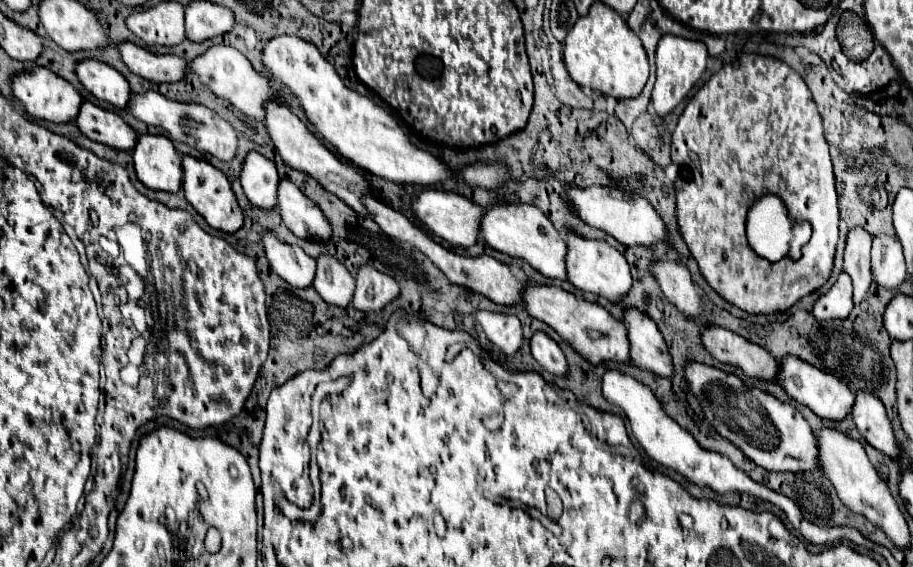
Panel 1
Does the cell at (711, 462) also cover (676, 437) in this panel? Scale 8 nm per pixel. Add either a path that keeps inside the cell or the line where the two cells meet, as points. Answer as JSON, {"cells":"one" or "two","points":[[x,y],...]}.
{"cells":"one","points":[[693,455]]}

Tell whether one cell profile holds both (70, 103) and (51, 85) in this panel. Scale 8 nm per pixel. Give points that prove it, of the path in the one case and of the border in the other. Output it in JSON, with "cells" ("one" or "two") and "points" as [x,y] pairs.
{"cells":"one","points":[[70,100]]}

